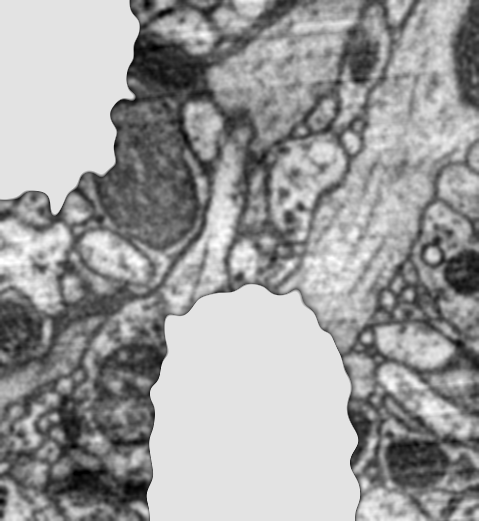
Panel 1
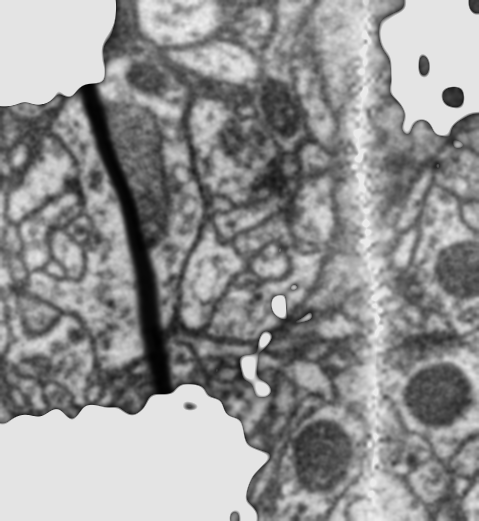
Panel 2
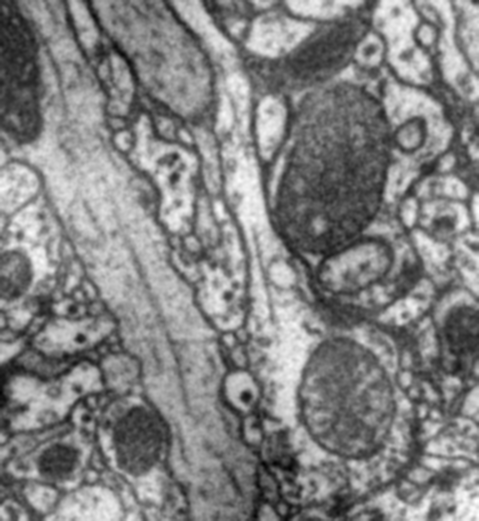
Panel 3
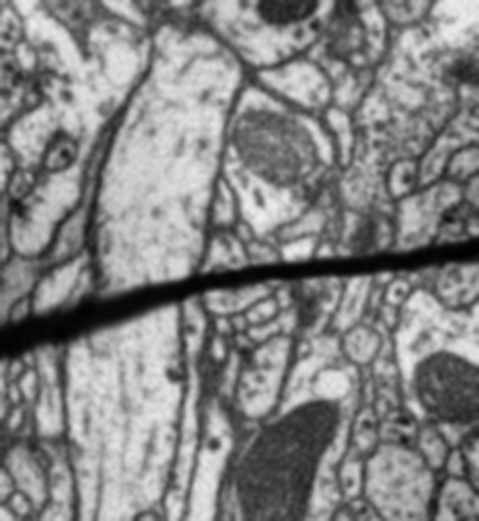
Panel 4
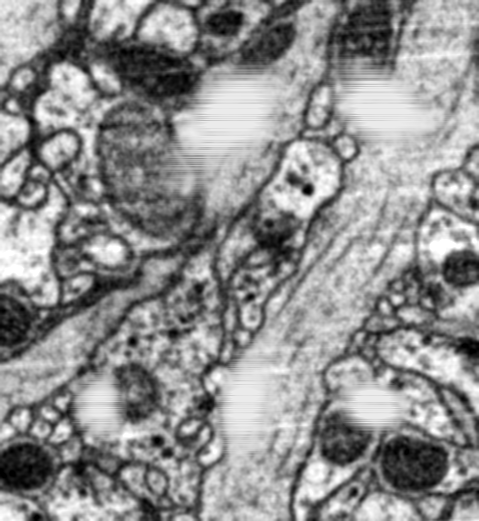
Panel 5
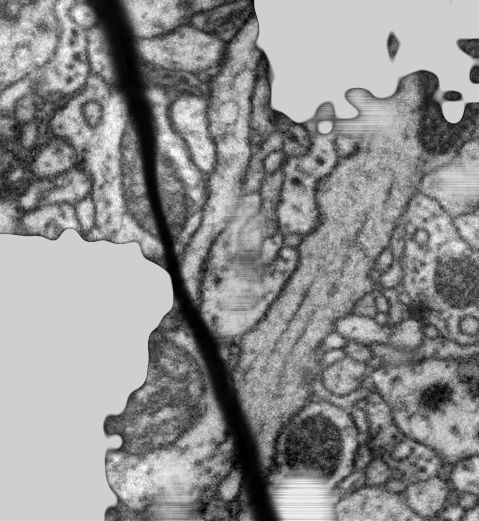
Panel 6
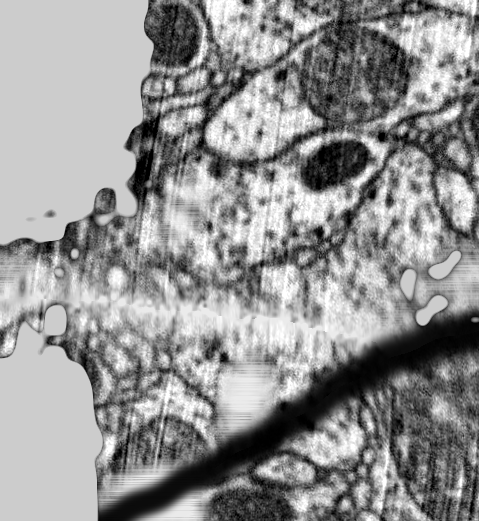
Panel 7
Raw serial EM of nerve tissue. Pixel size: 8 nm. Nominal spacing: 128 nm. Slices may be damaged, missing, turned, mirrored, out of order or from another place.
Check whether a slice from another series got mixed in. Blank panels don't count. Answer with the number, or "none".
7

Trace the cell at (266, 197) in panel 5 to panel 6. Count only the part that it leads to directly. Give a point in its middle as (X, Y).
(297, 212)

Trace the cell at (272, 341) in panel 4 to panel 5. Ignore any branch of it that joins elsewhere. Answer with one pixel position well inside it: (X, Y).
(220, 381)

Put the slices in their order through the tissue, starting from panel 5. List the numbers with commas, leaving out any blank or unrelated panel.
5, 1, 3, 6, 2, 4

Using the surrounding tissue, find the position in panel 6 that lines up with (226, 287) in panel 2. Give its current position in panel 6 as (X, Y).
(230, 279)

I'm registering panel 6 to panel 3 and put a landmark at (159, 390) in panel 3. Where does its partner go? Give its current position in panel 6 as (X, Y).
(296, 398)

